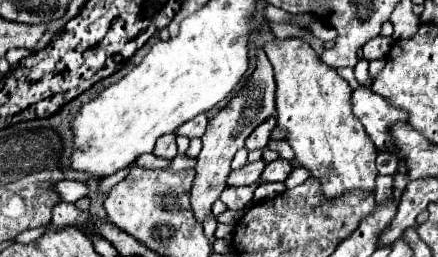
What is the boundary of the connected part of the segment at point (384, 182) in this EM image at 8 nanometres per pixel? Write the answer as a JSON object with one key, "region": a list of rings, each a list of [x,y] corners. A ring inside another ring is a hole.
{"region":[[[378,175],[376,177],[376,187],[374,187],[374,197],[378,203],[388,201],[392,193],[392,177],[390,175]]]}

